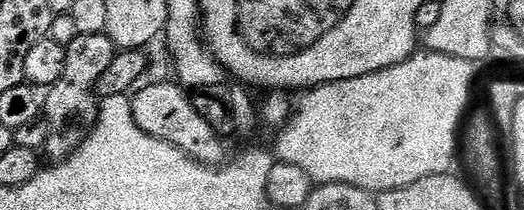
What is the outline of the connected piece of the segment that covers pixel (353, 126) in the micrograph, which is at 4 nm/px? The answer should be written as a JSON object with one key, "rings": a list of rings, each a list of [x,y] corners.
{"rings":[[[417,52],[403,64],[395,64],[386,70],[371,72],[367,76],[359,76],[355,80],[339,80],[338,82],[328,82],[325,86],[318,86],[308,91],[302,97],[305,99],[302,100],[301,107],[298,110],[296,107],[292,111],[289,121],[280,127],[278,134],[281,135],[277,138],[276,157],[287,164],[295,164],[295,168],[303,168],[303,172],[307,172],[307,176],[314,183],[334,182],[335,184],[351,184],[355,188],[363,188],[370,192],[398,190],[404,186],[415,184],[427,176],[450,173],[454,169],[452,167],[453,157],[456,154],[458,157],[459,154],[459,127],[470,109],[470,107],[468,108],[469,89],[473,86],[473,70],[475,70],[474,63],[467,60],[459,60],[458,58],[432,52]]]}

